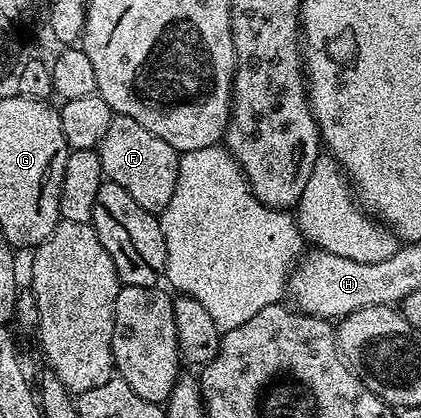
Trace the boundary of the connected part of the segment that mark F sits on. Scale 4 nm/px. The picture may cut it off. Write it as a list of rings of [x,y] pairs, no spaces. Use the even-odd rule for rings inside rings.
[[[114,114],[111,125],[103,137],[99,148],[101,156],[101,173],[108,182],[119,185],[135,197],[143,209],[159,213],[171,201],[179,181],[179,161],[181,155],[163,137],[143,129],[139,121],[126,115]]]

